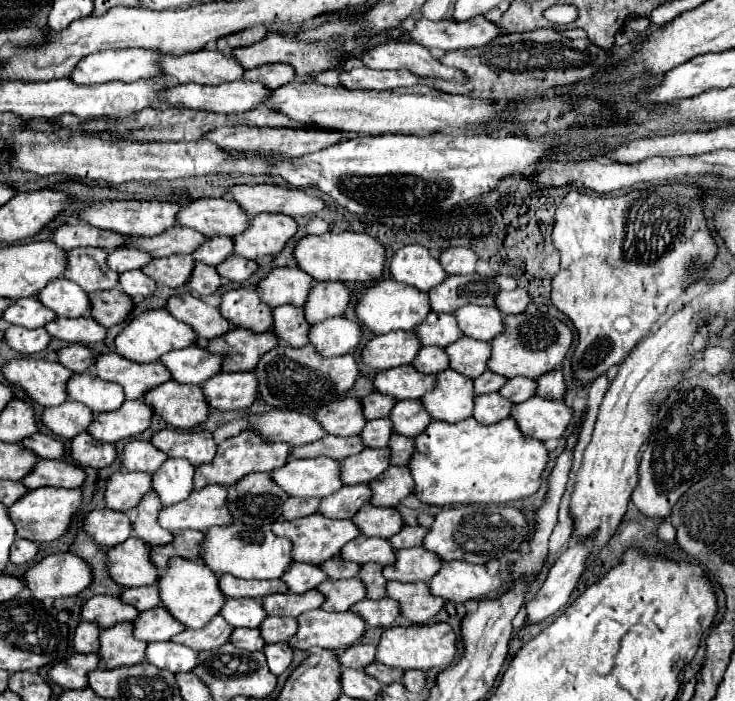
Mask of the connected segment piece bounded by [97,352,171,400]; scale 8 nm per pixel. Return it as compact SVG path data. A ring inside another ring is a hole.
M103 354L97 358L97 376L123 386L127 400L141 400L151 388L171 380L169 370L161 362L137 364L119 354Z

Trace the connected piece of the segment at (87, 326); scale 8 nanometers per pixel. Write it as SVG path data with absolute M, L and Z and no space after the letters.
M81 316L81 318L55 318L45 326L45 330L59 340L65 342L79 342L79 344L95 344L101 342L107 334L107 328L103 328L95 318Z

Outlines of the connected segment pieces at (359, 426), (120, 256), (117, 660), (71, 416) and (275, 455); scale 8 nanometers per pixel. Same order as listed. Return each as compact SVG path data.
M341 398L323 406L315 418L323 424L327 434L357 436L365 428L365 416L359 398Z
M123 246L123 248L117 248L109 254L109 266L111 266L111 270L115 270L119 274L127 272L127 270L143 268L151 260L153 260L153 256L149 252L139 250L135 246Z
M119 622L103 630L99 640L101 640L99 654L101 654L105 668L133 666L145 660L147 642L133 638L133 624L129 622Z
M63 402L61 406L45 408L43 412L43 424L57 436L71 440L81 432L87 432L89 422L93 422L95 414L87 406L81 406L77 402Z
M243 430L241 434L227 438L225 442L219 444L217 448L217 456L213 458L213 462L203 464L197 468L195 472L195 490L201 490L205 486L211 484L221 484L221 486L231 486L235 482L239 482L243 476L251 474L251 472L271 472L277 470L281 466L285 466L285 460L291 454L291 446L285 442L279 444L269 444L265 442L259 434L255 434L253 430Z

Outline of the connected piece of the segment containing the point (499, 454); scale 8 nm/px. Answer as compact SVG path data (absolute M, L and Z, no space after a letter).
M467 418L455 424L433 420L423 434L415 438L415 454L409 462L413 480L415 480L415 496L433 506L463 506L463 504L503 504L519 498L533 496L541 486L541 474L549 462L549 450L543 442L527 438L521 434L517 422L507 418L495 424L477 424L475 418Z

